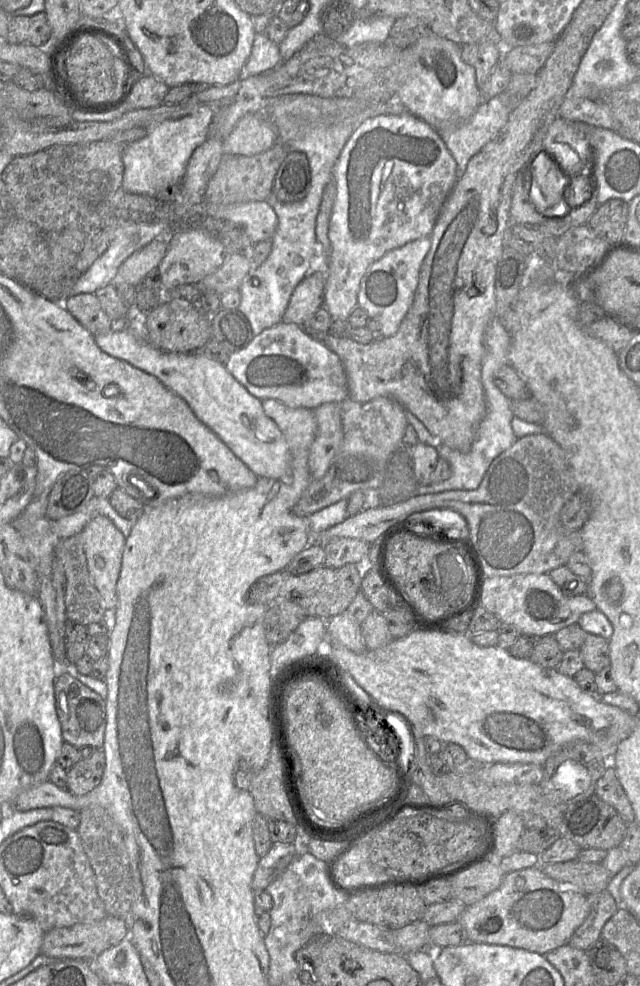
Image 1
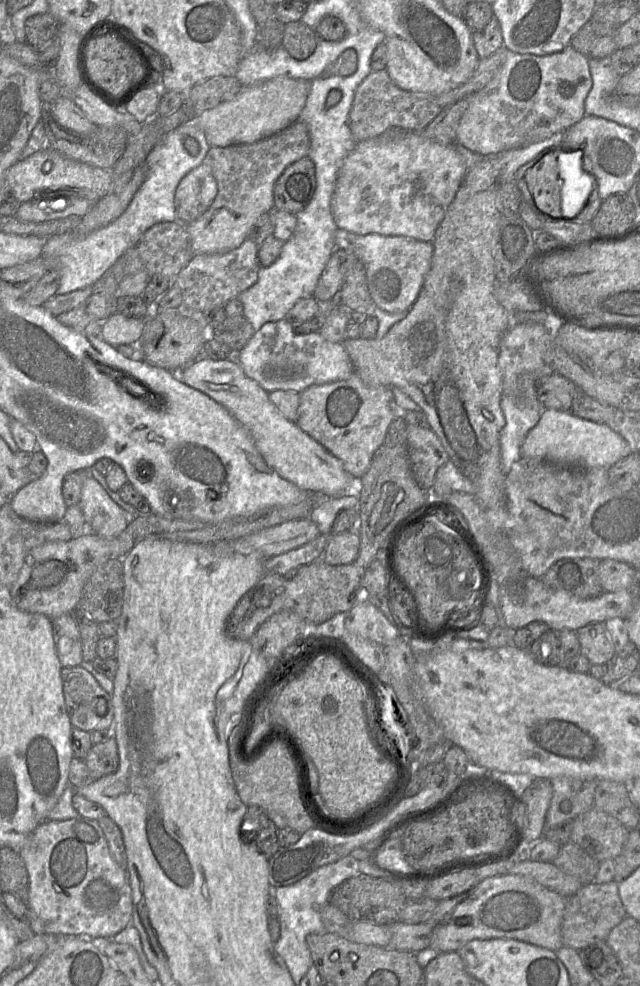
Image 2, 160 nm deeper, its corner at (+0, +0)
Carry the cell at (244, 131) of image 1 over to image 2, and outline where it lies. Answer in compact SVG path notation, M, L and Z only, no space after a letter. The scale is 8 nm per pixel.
M279 76L244 87L233 99L204 111L192 121L202 128L211 147L255 143L280 132L297 120L310 88L311 83L307 80Z

